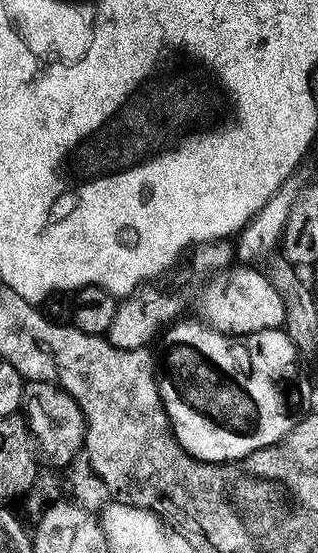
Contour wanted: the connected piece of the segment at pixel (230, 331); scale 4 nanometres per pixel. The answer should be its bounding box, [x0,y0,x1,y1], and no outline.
[199,265,284,335]

